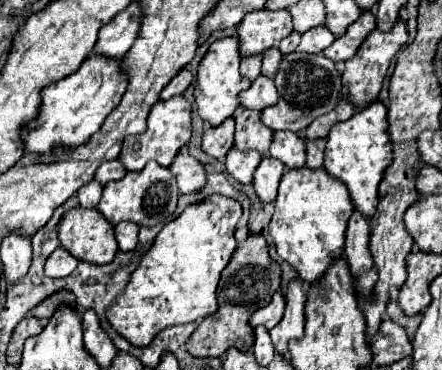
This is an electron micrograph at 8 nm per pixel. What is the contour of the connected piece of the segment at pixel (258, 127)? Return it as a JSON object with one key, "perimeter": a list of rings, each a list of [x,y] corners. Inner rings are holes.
{"perimeter":[[[240,110],[236,114],[236,142],[234,146],[240,150],[254,148],[262,154],[268,154],[272,142],[272,130],[260,122],[258,110]]]}

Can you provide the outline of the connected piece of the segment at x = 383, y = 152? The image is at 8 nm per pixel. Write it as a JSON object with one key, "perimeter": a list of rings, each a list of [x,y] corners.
{"perimeter":[[[380,100],[370,102],[366,108],[358,110],[346,122],[338,122],[326,136],[324,168],[334,178],[342,180],[350,190],[354,206],[370,218],[378,204],[378,184],[382,180],[384,168],[392,160],[392,144],[386,136],[386,106]]]}

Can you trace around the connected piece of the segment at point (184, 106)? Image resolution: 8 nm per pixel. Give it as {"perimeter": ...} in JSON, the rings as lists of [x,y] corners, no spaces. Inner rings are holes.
{"perimeter":[[[182,68],[176,74],[176,78],[172,78],[172,82],[168,82],[168,86],[164,86],[164,90],[160,94],[162,100],[158,100],[152,106],[150,116],[148,116],[148,130],[144,134],[140,134],[140,136],[128,136],[124,140],[118,160],[126,166],[126,170],[142,170],[146,166],[146,162],[150,162],[150,160],[158,162],[160,166],[170,166],[176,152],[184,144],[188,144],[190,132],[192,132],[192,128],[190,128],[190,104],[186,102],[184,96],[176,96],[176,94],[182,94],[188,88],[190,82],[192,82],[192,74]]]}

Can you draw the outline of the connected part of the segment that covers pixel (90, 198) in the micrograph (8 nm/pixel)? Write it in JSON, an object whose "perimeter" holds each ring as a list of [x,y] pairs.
{"perimeter":[[[92,180],[88,184],[84,184],[78,192],[76,192],[78,200],[80,200],[80,206],[82,208],[96,208],[98,202],[100,202],[100,196],[102,196],[102,184]]]}

